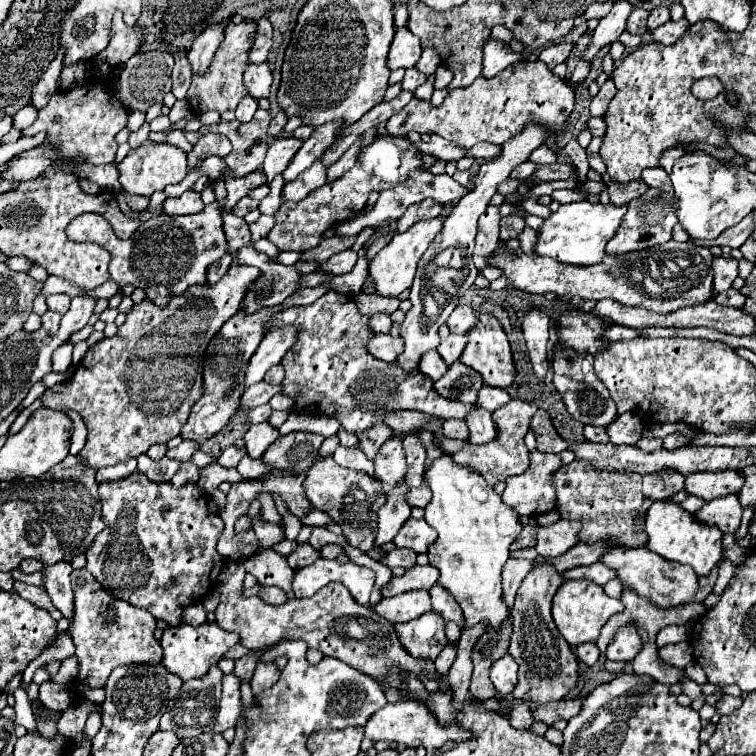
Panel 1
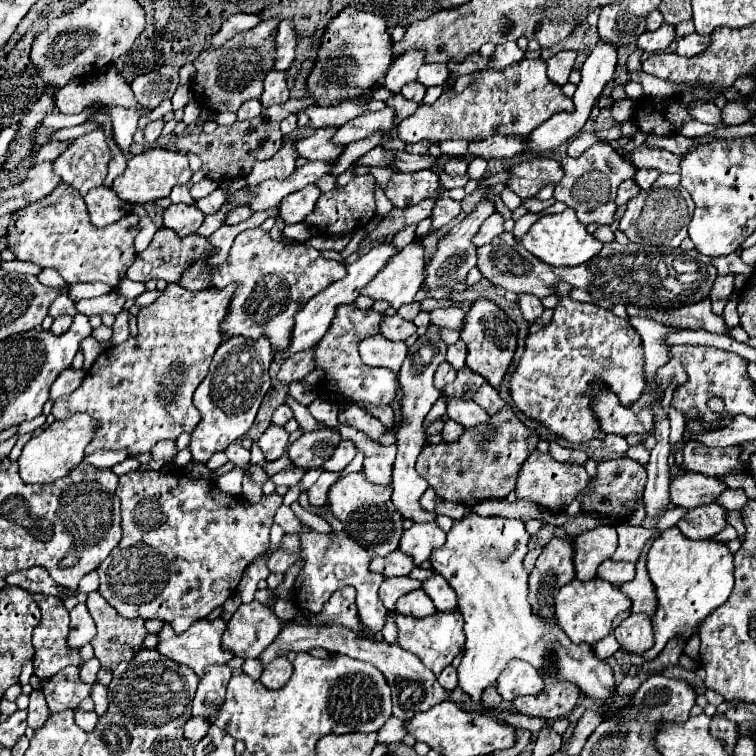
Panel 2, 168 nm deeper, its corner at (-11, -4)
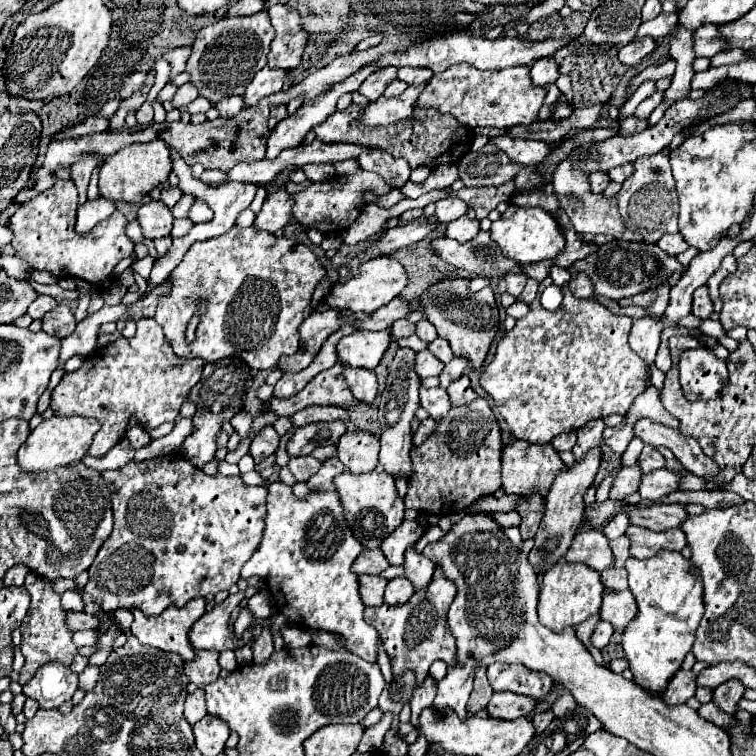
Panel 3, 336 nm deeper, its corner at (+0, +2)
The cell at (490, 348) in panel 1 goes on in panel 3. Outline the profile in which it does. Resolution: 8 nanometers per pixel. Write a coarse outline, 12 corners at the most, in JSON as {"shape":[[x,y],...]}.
{"shape":[[445,279],[421,295],[457,357],[481,369],[499,331],[491,287]]}

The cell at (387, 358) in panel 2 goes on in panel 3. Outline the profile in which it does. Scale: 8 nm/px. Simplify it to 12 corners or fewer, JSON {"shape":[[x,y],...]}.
{"shape":[[357,331],[337,343],[341,363],[375,369],[389,331]]}

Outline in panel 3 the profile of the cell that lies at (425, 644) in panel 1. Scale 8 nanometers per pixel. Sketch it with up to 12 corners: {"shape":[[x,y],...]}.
{"shape":[[435,571],[405,605],[365,609],[393,673],[455,665],[453,583]]}

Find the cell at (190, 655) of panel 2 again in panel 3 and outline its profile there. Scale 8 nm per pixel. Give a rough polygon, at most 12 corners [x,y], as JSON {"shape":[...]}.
{"shape":[[205,599],[185,609],[135,617],[131,633],[141,645],[179,653],[197,651],[189,631],[205,615]]}

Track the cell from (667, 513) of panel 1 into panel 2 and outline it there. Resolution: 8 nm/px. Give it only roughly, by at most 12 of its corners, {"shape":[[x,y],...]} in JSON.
{"shape":[[672,527],[646,567],[658,601],[656,643],[688,641],[734,585],[724,543]]}

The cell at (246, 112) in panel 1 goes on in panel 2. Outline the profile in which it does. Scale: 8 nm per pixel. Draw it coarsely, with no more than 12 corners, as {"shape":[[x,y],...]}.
{"shape":[[258,99],[242,103],[236,111],[238,119],[254,119],[262,113]]}

